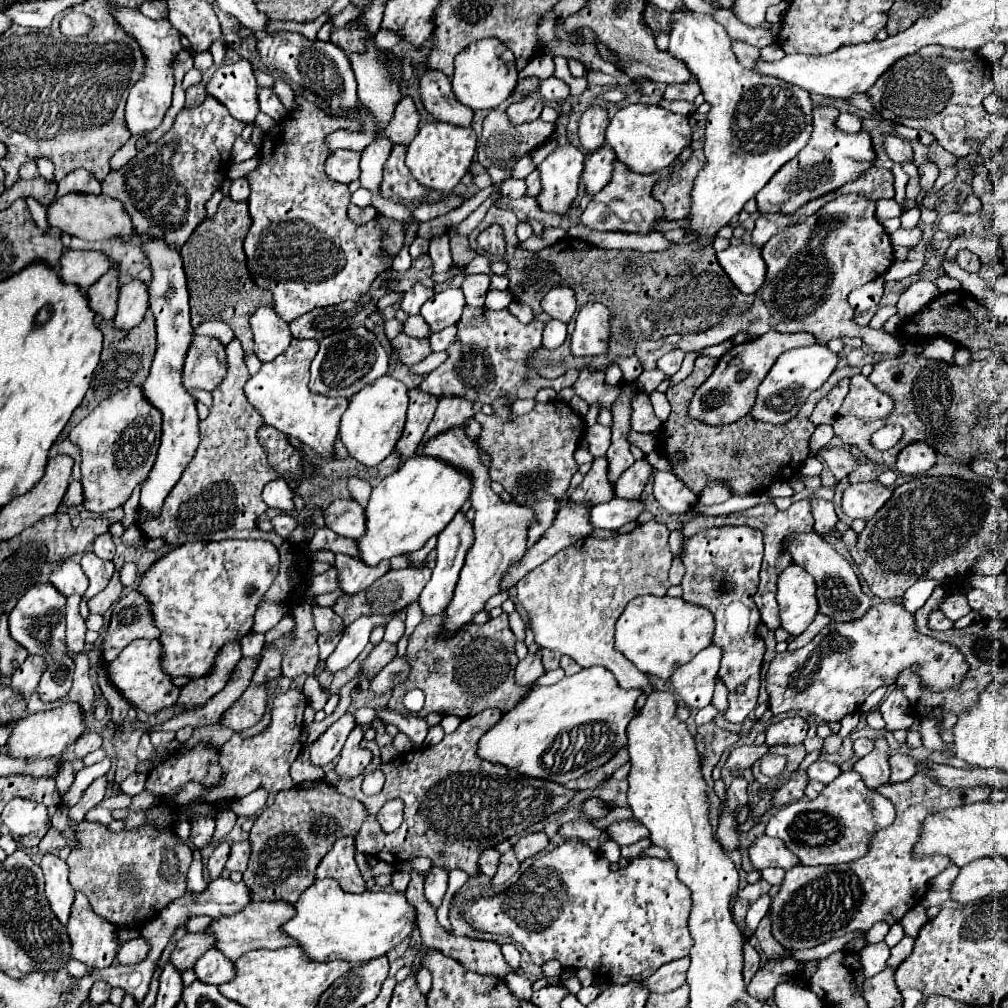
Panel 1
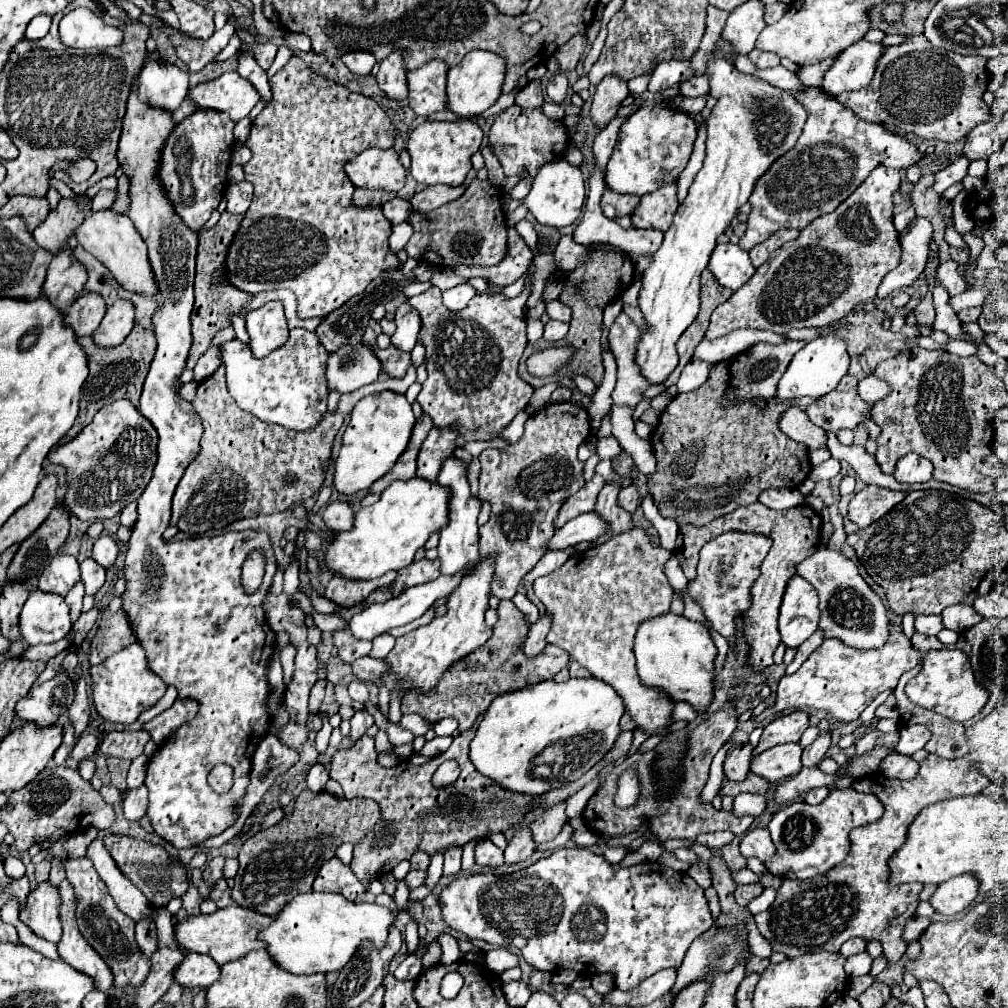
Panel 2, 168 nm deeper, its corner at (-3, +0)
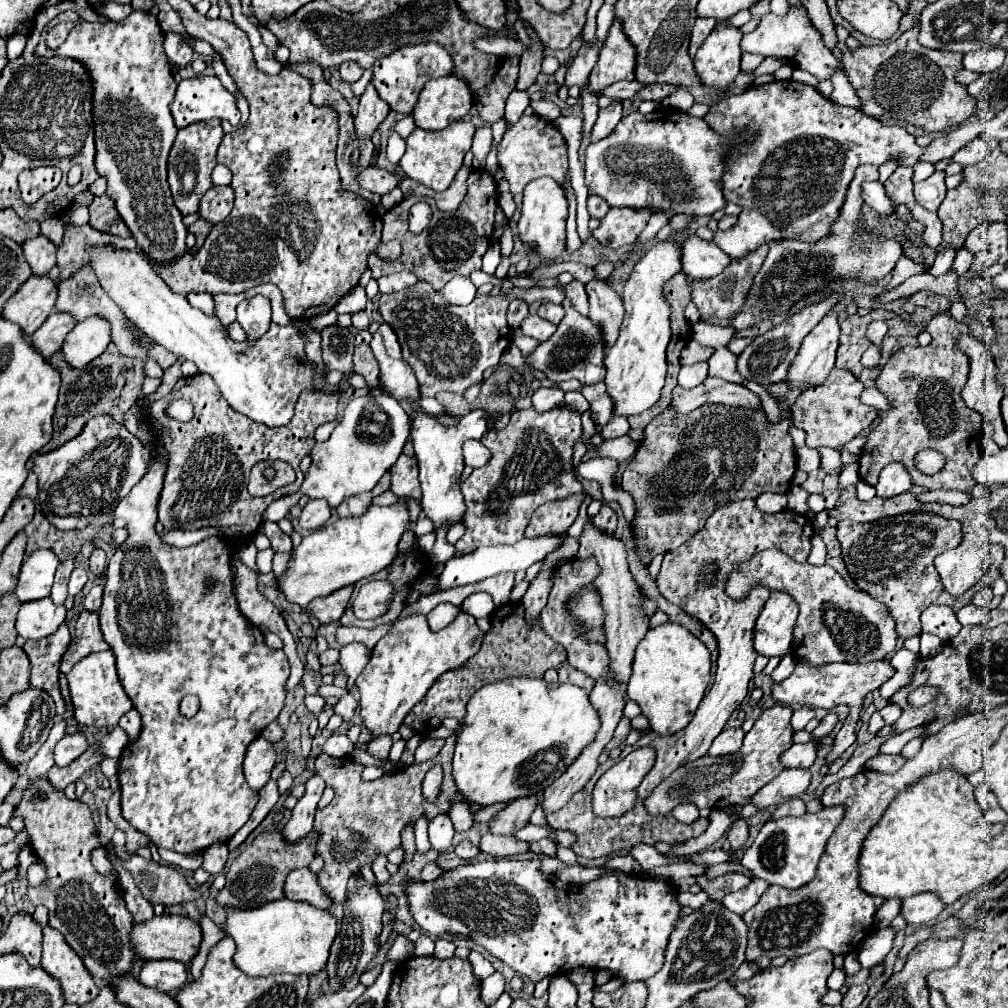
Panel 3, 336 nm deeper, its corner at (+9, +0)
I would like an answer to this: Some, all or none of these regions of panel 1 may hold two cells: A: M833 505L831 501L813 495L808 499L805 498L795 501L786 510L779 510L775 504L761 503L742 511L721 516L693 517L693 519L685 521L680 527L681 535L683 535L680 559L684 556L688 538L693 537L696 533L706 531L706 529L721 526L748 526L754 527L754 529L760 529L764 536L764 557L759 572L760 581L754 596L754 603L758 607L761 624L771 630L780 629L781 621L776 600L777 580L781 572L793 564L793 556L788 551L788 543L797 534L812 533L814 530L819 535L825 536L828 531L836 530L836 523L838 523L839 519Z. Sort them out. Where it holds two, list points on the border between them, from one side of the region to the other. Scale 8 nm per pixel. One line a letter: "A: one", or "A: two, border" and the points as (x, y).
A: two, border (808, 499), (811, 505), (814, 529)

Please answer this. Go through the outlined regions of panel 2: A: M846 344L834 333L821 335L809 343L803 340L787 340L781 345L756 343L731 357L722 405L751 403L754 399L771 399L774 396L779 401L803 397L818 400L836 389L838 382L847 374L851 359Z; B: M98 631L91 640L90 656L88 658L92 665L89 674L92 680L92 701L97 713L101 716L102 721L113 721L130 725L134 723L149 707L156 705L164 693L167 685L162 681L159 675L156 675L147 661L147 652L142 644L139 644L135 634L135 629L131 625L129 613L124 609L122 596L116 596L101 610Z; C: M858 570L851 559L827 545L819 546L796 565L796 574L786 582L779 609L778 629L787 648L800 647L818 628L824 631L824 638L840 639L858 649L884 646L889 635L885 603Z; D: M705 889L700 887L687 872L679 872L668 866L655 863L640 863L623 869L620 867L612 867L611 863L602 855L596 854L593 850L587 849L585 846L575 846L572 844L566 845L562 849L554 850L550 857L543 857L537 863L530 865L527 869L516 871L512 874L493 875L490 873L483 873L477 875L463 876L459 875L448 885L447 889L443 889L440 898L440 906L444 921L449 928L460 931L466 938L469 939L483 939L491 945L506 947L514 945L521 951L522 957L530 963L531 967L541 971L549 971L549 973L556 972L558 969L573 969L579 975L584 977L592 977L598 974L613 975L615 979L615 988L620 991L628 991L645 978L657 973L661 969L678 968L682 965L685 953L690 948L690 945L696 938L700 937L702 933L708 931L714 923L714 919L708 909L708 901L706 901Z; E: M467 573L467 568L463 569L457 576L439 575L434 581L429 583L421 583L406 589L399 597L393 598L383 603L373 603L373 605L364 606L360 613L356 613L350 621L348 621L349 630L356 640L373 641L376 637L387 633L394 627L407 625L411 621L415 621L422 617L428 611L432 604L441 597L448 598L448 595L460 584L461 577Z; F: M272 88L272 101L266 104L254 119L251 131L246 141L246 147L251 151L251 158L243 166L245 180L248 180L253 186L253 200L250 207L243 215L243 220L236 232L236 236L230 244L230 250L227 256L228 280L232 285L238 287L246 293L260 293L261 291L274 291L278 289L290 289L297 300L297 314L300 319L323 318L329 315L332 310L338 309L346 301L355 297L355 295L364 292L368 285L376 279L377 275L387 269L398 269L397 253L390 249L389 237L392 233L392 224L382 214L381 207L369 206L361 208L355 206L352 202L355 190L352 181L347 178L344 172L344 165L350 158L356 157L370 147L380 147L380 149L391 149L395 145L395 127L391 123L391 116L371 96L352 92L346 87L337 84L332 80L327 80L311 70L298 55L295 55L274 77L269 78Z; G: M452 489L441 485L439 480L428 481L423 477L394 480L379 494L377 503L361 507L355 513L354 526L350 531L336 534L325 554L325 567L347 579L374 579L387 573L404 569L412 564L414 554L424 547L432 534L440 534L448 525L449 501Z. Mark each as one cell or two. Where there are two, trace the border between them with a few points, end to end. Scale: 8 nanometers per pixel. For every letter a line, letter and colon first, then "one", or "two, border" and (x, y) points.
A: two, border (806, 341), (793, 355), (778, 379), (776, 395)
B: two, border (137, 642), (128, 644), (118, 652), (92, 666)
C: two, border (796, 574), (807, 580), (816, 591), (819, 611), (818, 627)
D: one
E: one
F: one
G: one

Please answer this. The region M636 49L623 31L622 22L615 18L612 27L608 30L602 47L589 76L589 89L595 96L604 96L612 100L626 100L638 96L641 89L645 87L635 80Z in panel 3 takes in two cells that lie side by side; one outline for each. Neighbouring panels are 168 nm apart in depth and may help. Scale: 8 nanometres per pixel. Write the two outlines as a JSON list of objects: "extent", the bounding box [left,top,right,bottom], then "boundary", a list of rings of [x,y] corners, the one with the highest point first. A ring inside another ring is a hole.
[{"extent":[589,18,636,96],"boundary":[[[615,18],[589,76],[589,89],[595,96],[612,83],[635,80],[636,49],[623,31],[622,22]]]},{"extent":[599,80,645,100],"boundary":[[[621,80],[600,90],[599,94],[612,100],[626,100],[636,95],[638,96],[644,87],[645,85],[642,85],[636,80]]]}]

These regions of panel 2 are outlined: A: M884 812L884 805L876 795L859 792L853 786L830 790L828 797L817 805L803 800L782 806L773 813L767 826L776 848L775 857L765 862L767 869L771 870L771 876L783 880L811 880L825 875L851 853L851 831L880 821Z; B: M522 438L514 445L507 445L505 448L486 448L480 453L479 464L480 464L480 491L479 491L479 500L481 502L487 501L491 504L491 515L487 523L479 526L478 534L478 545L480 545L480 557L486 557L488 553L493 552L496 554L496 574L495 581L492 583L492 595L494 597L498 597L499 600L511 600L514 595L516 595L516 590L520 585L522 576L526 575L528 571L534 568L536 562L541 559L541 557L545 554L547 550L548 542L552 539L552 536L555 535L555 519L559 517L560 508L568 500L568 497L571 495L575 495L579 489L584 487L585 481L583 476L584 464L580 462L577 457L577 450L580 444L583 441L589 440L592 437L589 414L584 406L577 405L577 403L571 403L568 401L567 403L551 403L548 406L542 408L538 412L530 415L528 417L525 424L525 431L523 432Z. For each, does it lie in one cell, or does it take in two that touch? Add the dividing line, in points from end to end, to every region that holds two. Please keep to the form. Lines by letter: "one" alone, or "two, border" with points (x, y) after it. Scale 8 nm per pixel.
A: one
B: one

